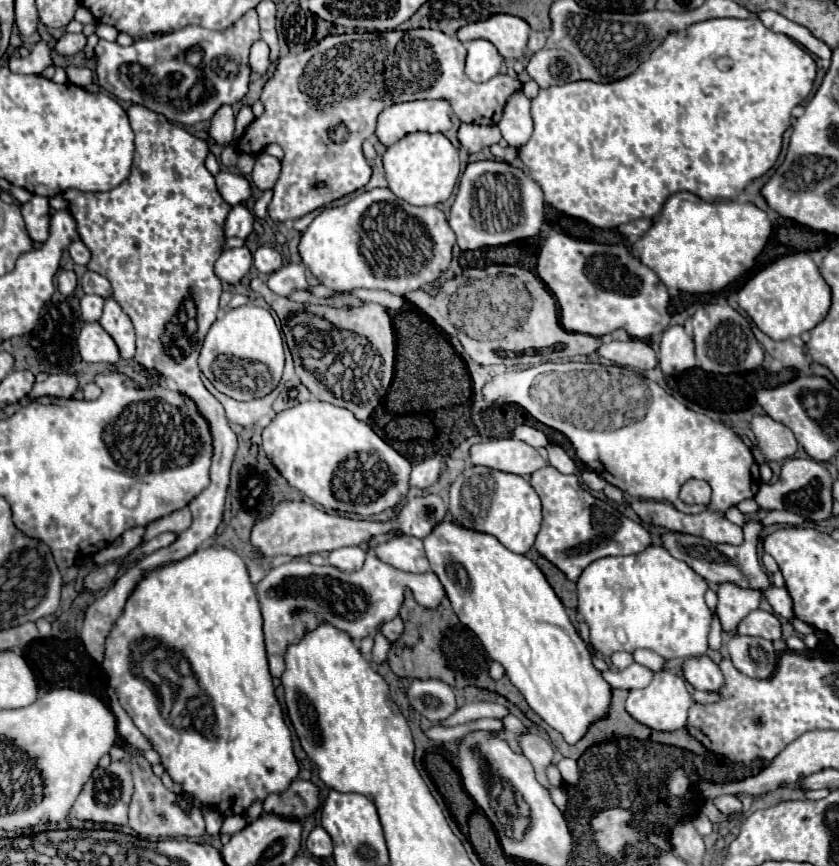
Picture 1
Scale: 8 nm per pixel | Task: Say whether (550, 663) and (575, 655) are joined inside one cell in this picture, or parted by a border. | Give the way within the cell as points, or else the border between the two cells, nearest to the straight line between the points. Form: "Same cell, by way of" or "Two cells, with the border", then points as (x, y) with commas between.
Same cell, by way of (563, 659)

